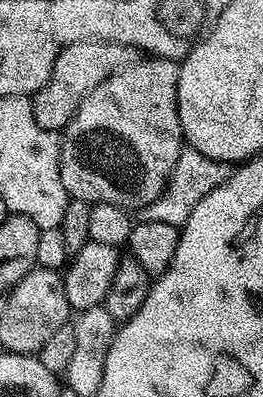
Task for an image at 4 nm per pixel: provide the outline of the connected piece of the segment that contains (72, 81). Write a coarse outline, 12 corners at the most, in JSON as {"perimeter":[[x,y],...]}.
{"perimeter":[[133,47],[63,48],[32,95],[35,124],[64,131],[103,80],[132,66]]}

